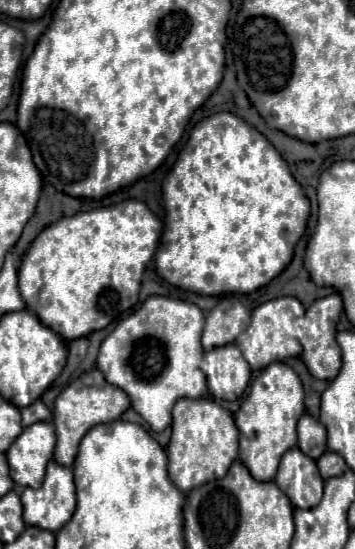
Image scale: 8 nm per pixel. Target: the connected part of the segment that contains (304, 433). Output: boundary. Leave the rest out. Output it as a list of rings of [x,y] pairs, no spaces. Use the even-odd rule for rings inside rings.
[[[307,412],[301,416],[297,424],[297,436],[299,436],[299,442],[297,442],[299,450],[313,460],[317,460],[327,450],[325,426],[321,426],[321,422]]]

